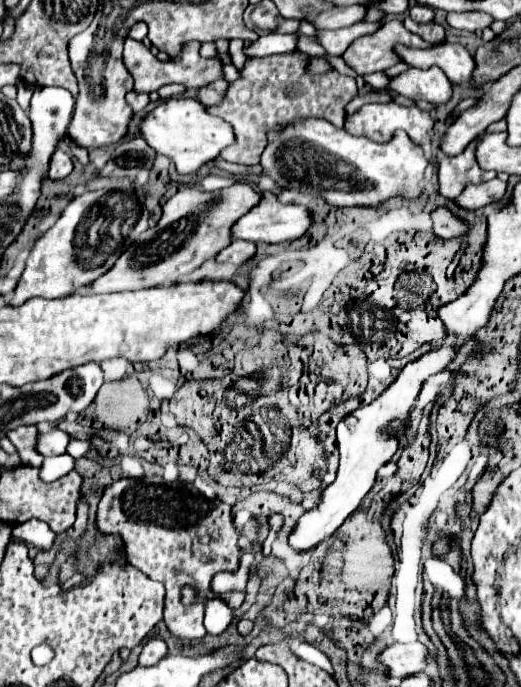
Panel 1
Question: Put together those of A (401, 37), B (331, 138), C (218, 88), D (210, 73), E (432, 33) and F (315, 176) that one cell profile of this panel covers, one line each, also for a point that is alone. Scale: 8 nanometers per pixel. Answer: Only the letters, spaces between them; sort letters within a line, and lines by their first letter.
A
B F
C
D
E

